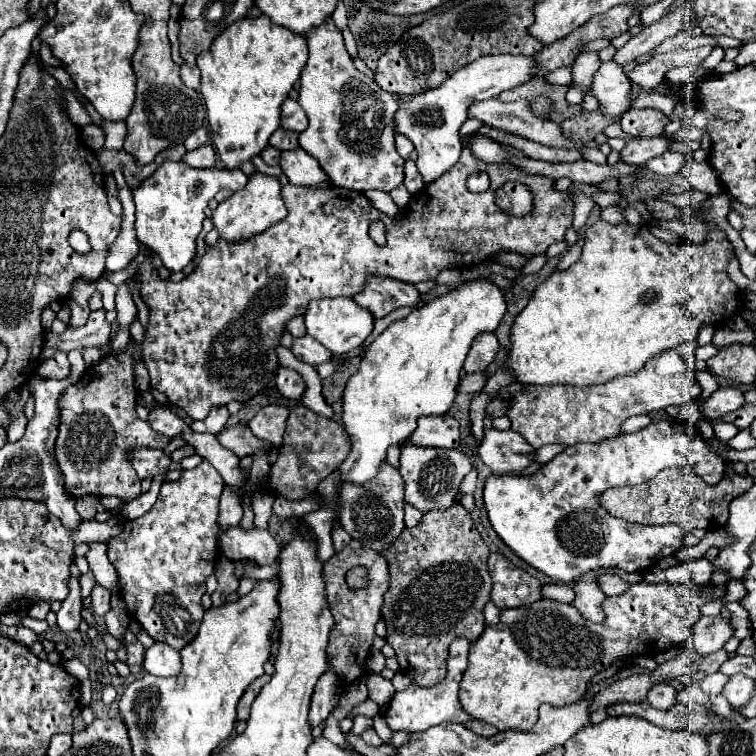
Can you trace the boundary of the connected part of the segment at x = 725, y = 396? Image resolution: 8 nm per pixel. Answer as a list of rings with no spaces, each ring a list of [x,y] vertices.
[[[718,388],[708,400],[700,400],[706,418],[726,416],[744,406],[744,394],[738,388]]]

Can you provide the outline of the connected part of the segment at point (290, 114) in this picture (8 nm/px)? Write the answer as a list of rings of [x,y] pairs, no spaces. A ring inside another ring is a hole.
[[[284,100],[282,104],[282,128],[294,130],[294,132],[304,132],[308,126],[308,116],[302,110],[302,106],[296,100]]]

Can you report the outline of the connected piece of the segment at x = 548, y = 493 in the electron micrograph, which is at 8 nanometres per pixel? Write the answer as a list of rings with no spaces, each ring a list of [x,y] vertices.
[[[656,422],[648,424],[646,428],[634,434],[622,434],[614,440],[602,440],[598,444],[580,442],[552,458],[542,470],[532,476],[488,476],[484,484],[484,508],[488,512],[488,520],[494,532],[504,540],[504,544],[520,556],[526,564],[536,568],[538,572],[560,580],[560,582],[574,582],[584,572],[594,568],[608,568],[616,566],[626,572],[644,572],[658,564],[660,558],[672,556],[684,546],[684,535],[687,533],[680,526],[664,524],[664,526],[644,526],[644,524],[630,524],[610,516],[598,502],[596,494],[608,488],[638,485],[654,478],[660,470],[672,466],[690,466],[696,474],[700,474],[708,484],[716,484],[724,472],[726,462],[716,456],[710,446],[702,440],[700,430],[694,424],[686,422]]]

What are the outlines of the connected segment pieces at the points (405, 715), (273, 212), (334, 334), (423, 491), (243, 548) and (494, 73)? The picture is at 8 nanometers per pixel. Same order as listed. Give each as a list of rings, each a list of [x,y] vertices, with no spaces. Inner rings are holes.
[[[456,638],[452,644],[450,644],[450,660],[448,660],[448,676],[446,680],[442,680],[438,686],[432,686],[432,688],[420,688],[416,684],[410,684],[406,690],[402,692],[396,692],[390,706],[386,708],[386,712],[382,714],[386,724],[390,726],[390,730],[398,732],[398,730],[406,730],[406,732],[422,732],[422,730],[428,730],[430,726],[434,724],[442,724],[442,722],[460,722],[460,724],[466,724],[470,720],[474,720],[460,704],[458,700],[458,690],[460,690],[460,680],[462,680],[462,674],[468,666],[468,648],[470,648],[470,642],[462,640],[462,638]]]
[[[258,172],[258,174],[250,176],[250,182],[246,184],[246,190],[238,190],[228,200],[218,204],[218,208],[212,214],[212,224],[218,230],[220,240],[224,240],[228,244],[234,244],[234,242],[248,240],[254,234],[260,234],[264,230],[268,230],[272,224],[280,222],[282,218],[286,218],[286,206],[284,206],[282,196],[280,196],[278,178],[272,178],[272,176],[266,176],[266,174]]]
[[[322,298],[322,300],[310,302],[304,314],[304,324],[306,324],[308,336],[324,344],[332,354],[342,356],[364,344],[364,340],[374,328],[374,318],[370,316],[370,310],[358,306],[352,298]]]
[[[406,444],[402,446],[398,470],[406,482],[406,502],[426,514],[430,510],[448,510],[456,502],[460,482],[472,470],[472,464],[460,450],[430,450]]]
[[[230,528],[218,536],[218,542],[222,546],[224,556],[232,560],[252,558],[260,566],[276,562],[280,556],[278,542],[270,536],[268,530],[242,530],[242,528]]]
[[[496,54],[496,56],[482,56],[470,66],[464,66],[456,74],[450,76],[442,86],[428,90],[426,94],[412,96],[408,106],[400,106],[394,114],[396,132],[408,136],[418,152],[416,166],[424,176],[424,182],[434,182],[446,170],[450,170],[462,152],[462,138],[458,134],[462,122],[466,120],[466,108],[474,100],[488,100],[498,96],[504,90],[518,88],[530,82],[540,72],[540,66],[534,56],[512,56],[512,54]]]

